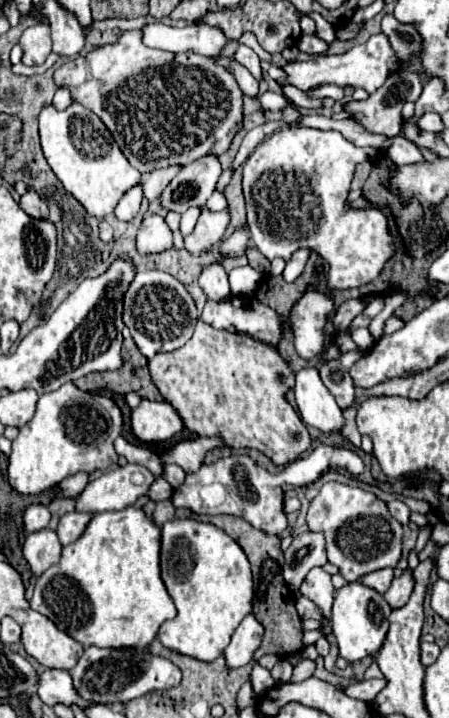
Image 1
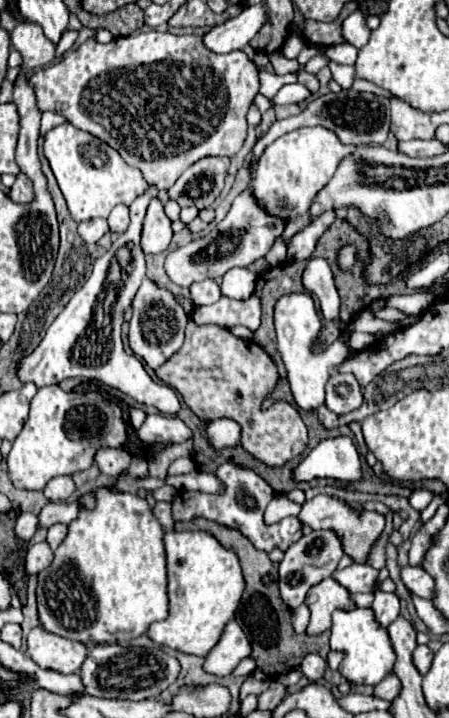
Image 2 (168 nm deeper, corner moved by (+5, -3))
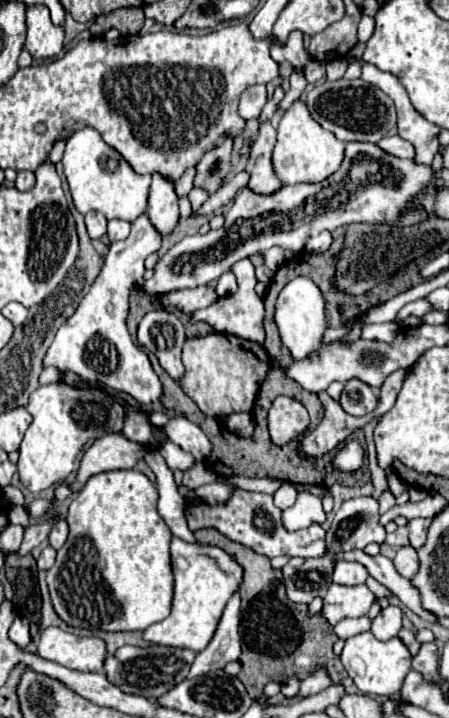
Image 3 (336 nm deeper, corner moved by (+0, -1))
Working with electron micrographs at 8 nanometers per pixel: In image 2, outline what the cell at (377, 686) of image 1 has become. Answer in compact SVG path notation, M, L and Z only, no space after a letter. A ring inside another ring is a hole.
M388 674L380 684L374 686L374 696L382 700L392 700L398 696L400 690L400 680L394 674Z

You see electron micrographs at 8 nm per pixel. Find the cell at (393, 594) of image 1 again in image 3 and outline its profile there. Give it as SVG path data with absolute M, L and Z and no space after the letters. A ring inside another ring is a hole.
M387 606L385 610L381 610L381 614L373 620L371 624L371 632L377 640L391 640L399 634L401 630L401 610L397 606Z

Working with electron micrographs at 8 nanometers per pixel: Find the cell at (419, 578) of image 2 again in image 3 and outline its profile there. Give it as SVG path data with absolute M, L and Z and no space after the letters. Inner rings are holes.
M413 546L399 548L391 562L393 562L395 570L405 578L411 578L417 572L417 552L415 552Z

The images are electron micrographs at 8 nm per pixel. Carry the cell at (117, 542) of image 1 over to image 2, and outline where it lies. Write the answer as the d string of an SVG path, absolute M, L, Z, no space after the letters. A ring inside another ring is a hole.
M98 488L96 490L96 508L94 510L82 510L78 520L70 522L68 526L68 536L66 540L58 546L54 552L52 564L38 574L38 588L36 588L36 600L38 600L38 618L40 626L52 634L58 634L68 640L76 640L82 644L118 644L118 642L128 642L138 636L142 636L152 622L160 622L168 616L168 594L166 594L166 554L164 554L164 544L162 544L162 526L154 518L150 506L146 500L134 496L134 494L120 494L112 492L108 488Z

